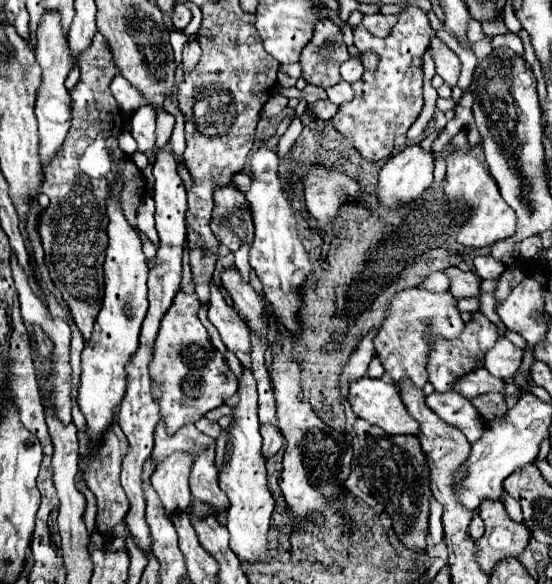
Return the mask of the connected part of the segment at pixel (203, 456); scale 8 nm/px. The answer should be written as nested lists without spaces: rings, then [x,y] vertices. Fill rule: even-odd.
[[[158,423],[156,425],[156,445],[152,451],[152,457],[156,459],[156,463],[162,463],[164,457],[168,457],[172,451],[186,451],[194,457],[194,465],[192,465],[192,473],[190,473],[190,491],[192,497],[204,503],[210,503],[214,507],[214,513],[222,513],[228,511],[228,497],[220,491],[218,487],[218,467],[214,463],[214,439],[208,435],[202,435],[194,425],[184,425],[180,431],[176,431],[176,435],[168,435],[164,431],[164,425]]]

